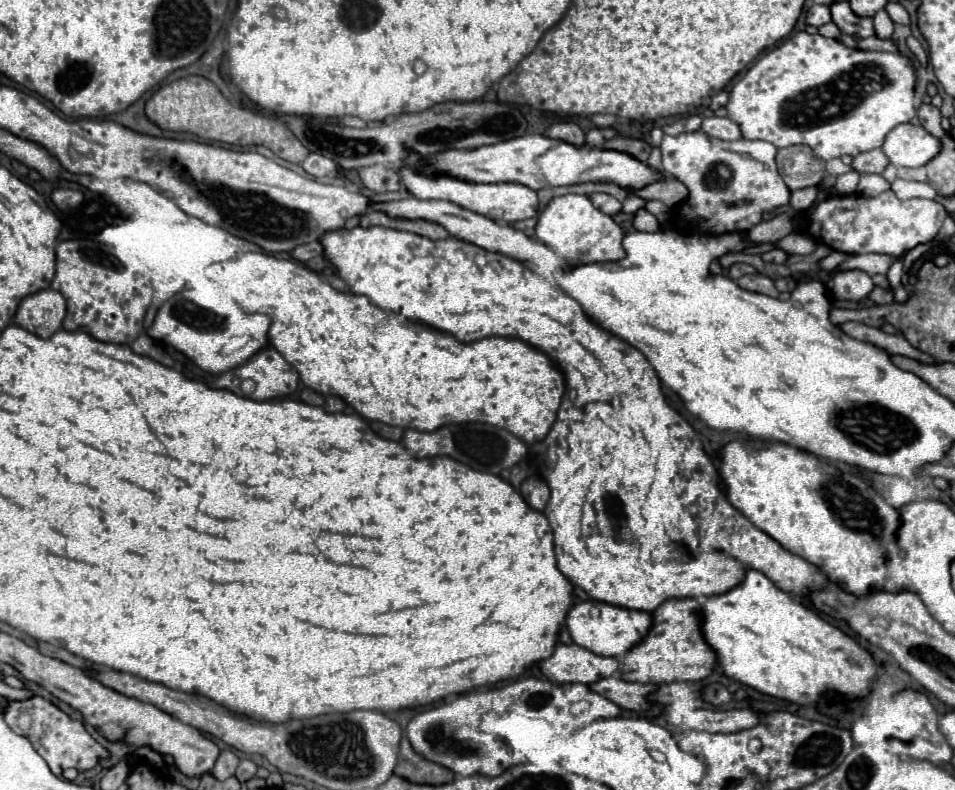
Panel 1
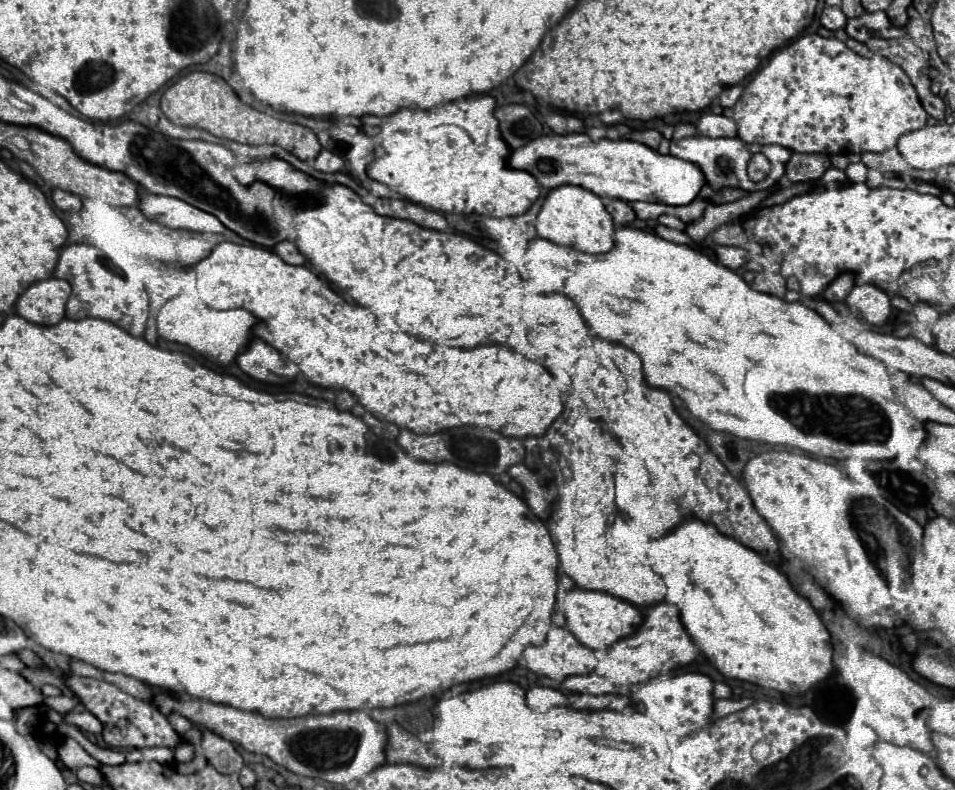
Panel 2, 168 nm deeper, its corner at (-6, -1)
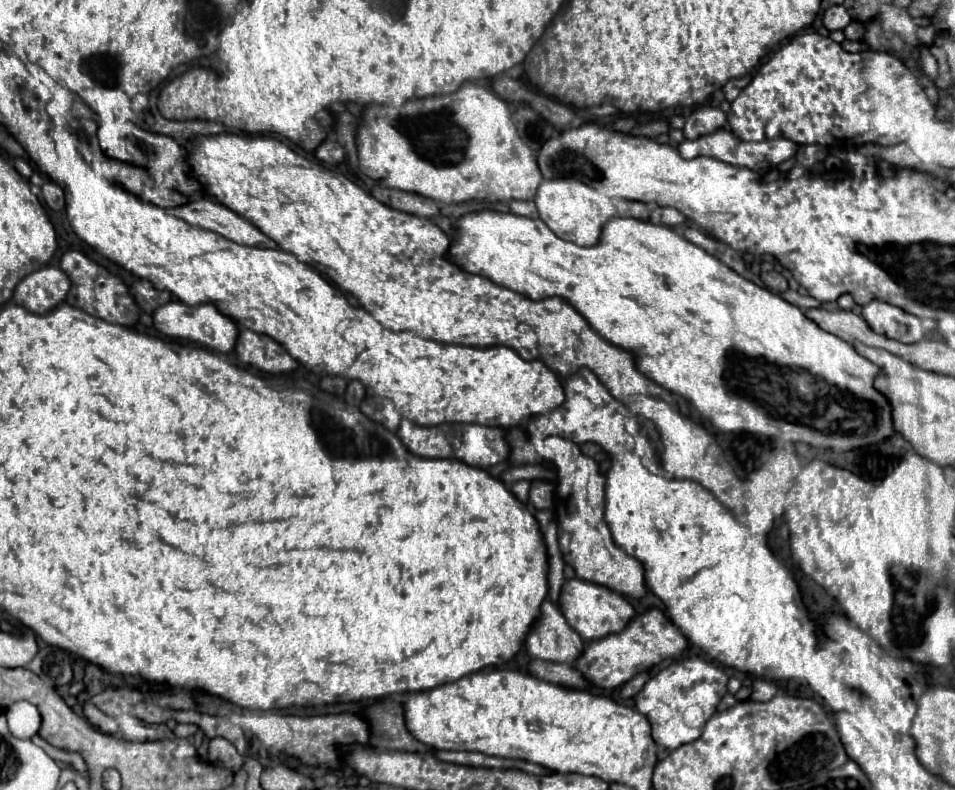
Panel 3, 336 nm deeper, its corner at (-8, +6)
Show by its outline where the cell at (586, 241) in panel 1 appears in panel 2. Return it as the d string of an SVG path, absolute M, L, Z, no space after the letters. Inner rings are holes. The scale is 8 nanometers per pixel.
M562 185L544 199L544 205L536 217L538 237L546 237L558 245L568 245L584 253L606 253L614 245L614 219L606 211L604 199L578 185Z

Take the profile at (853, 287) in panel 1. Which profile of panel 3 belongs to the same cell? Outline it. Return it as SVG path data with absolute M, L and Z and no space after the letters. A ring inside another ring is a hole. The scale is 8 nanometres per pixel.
M874 298L866 306L862 306L860 314L874 332L886 334L898 342L912 344L912 342L918 342L924 338L920 318L904 312L898 306L882 302L878 298Z

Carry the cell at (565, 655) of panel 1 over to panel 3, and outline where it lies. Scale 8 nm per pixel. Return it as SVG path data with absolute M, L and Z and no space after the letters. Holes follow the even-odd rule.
M546 600L542 604L542 616L526 640L528 654L536 660L570 664L584 654L584 648L586 642L580 638L580 634L570 628L564 614L550 600Z

